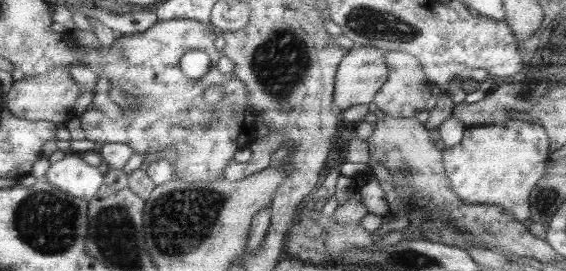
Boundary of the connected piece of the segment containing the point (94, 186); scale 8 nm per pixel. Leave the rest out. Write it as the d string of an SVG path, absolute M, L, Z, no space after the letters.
M74 155L50 163L44 178L52 187L69 196L87 202L102 184L102 174L94 167Z

